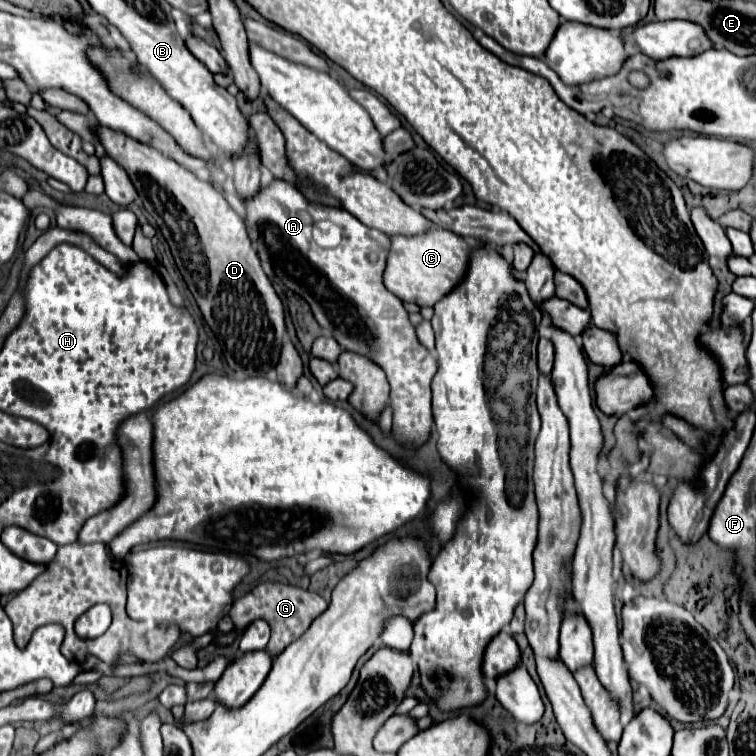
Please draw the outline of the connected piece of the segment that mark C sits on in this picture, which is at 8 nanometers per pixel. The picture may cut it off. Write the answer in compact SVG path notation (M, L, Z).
M434 228L422 236L392 236L392 248L384 272L386 288L396 294L402 302L414 302L418 306L434 306L436 300L444 298L448 290L456 288L458 280L468 270L468 256L472 248L462 236L454 232Z

